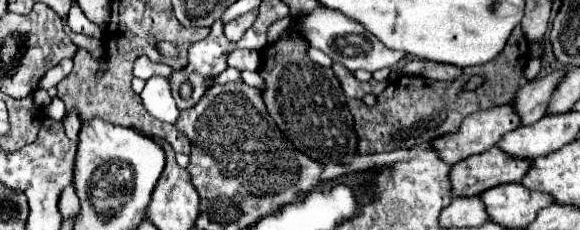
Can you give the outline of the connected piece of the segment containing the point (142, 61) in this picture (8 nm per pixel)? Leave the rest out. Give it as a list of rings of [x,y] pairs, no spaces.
[[[145,55],[139,57],[135,63],[133,63],[133,75],[147,81],[155,75],[163,75],[163,77],[169,77],[171,75],[171,67],[167,65],[159,65],[159,63],[151,63]]]

